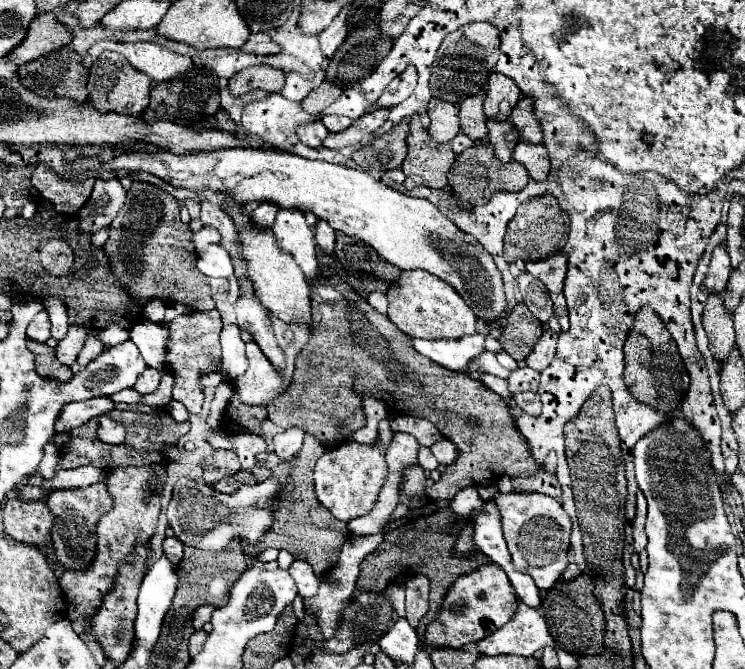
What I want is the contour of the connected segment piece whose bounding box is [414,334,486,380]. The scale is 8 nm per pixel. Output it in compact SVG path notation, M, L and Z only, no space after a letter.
M472 334L462 338L440 338L440 340L414 340L414 348L420 350L424 356L434 360L436 364L444 366L446 370L466 374L474 380L482 374L480 370L472 370L470 364L474 358L478 358L482 352L486 352L484 346L484 334Z

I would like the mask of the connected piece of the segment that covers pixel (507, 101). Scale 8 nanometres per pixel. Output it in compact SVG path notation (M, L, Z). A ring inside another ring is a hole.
M492 72L488 78L488 92L484 100L484 112L488 118L504 120L520 100L520 88L516 82L500 72Z

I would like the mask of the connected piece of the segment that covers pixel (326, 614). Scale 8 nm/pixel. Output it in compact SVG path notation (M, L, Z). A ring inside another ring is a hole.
M368 534L368 536L352 536L342 552L340 552L340 560L336 564L336 568L332 568L332 582L320 582L320 592L312 598L312 600L304 600L306 606L310 606L310 610L316 614L316 622L324 634L326 640L332 638L332 632L336 632L336 618L340 620L340 608L344 608L344 604L348 604L348 596L354 594L354 584L356 584L356 578L358 578L358 572L360 572L360 562L364 560L366 554L374 552L384 540L384 534Z

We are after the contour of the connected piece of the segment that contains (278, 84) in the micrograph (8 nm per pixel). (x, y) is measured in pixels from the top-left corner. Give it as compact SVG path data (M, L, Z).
M250 66L232 76L228 86L234 96L242 96L256 88L266 92L280 92L284 88L284 72L272 66Z

